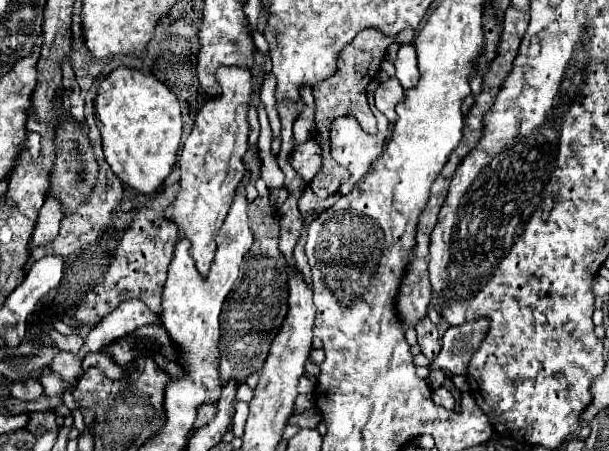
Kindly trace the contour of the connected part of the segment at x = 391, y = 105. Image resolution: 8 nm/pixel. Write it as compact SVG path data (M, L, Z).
M388 78L386 82L382 82L374 92L374 100L376 100L376 108L394 124L398 118L394 108L404 100L404 90L398 78Z

